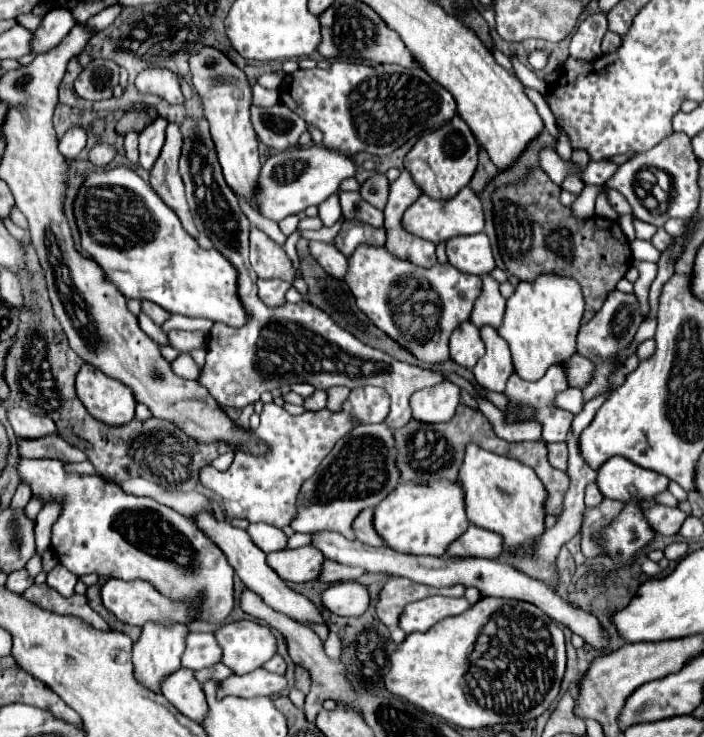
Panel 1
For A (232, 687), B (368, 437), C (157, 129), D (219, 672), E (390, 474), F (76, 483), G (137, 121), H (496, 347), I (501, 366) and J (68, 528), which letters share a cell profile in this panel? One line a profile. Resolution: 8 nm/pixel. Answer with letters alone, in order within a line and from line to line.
A
B E
C
D
F J
G
H I

